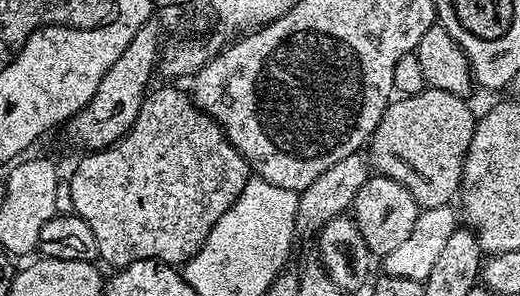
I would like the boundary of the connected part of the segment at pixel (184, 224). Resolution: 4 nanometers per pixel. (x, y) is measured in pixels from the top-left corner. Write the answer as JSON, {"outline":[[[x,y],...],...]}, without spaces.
{"outline":[[[163,85],[167,87],[156,86],[148,90],[143,96],[143,104],[133,121],[133,125],[125,134],[117,140],[112,147],[106,147],[100,151],[92,151],[84,154],[84,159],[75,167],[75,172],[71,175],[71,203],[74,214],[79,215],[93,229],[93,237],[97,237],[97,249],[99,250],[99,259],[107,262],[111,269],[122,269],[129,266],[133,261],[138,259],[158,259],[163,265],[182,265],[188,259],[192,259],[201,249],[201,245],[209,237],[213,225],[226,211],[237,201],[241,189],[245,189],[248,179],[252,178],[253,172],[248,167],[245,157],[237,153],[235,146],[225,137],[221,125],[213,121],[204,113],[195,100],[191,98],[186,90],[178,91],[178,86]]]}

